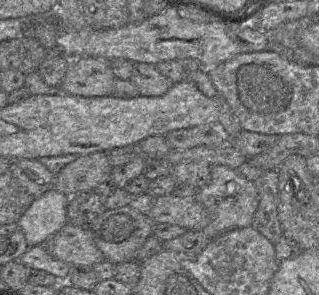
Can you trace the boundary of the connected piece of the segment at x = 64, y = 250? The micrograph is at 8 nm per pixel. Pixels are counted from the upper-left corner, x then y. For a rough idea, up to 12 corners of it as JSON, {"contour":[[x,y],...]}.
{"contour":[[67,223],[43,246],[70,266],[105,260],[90,227]]}

